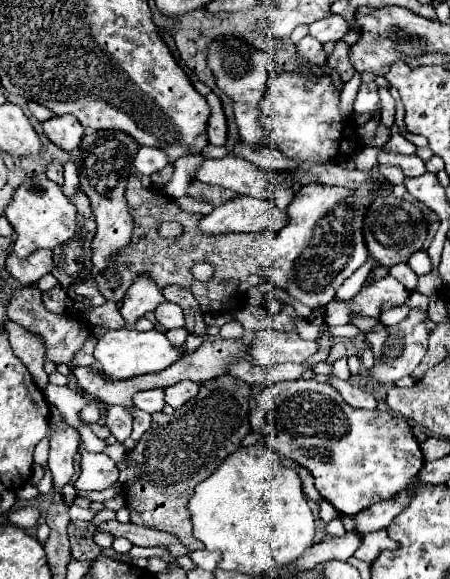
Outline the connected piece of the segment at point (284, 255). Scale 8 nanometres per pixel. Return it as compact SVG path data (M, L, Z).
M377 170L369 172L371 184L359 190L347 190L327 184L307 184L297 192L287 208L287 226L271 240L269 252L259 276L309 308L323 308L333 300L337 288L347 280L367 258L369 252L363 242L363 210L373 202L369 188L383 180Z

